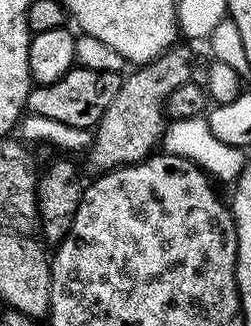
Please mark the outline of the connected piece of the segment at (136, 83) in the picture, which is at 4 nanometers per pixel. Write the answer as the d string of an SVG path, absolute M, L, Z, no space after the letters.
M177 43L161 57L133 68L133 73L121 80L118 95L114 95L114 103L106 107L100 124L95 126L91 146L86 153L97 174L120 169L123 165L137 165L152 156L164 139L168 97L174 87L182 87L182 83L192 80L193 60L191 47Z

